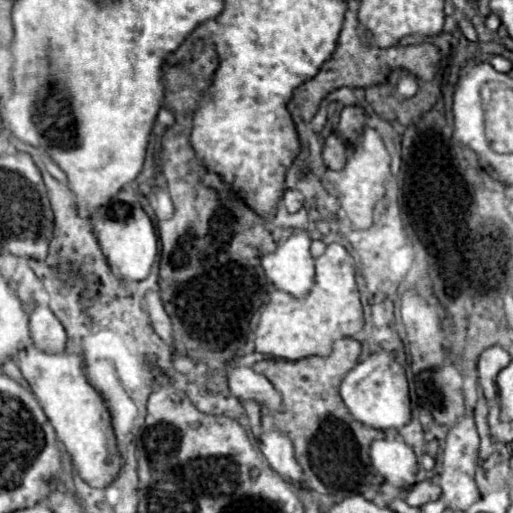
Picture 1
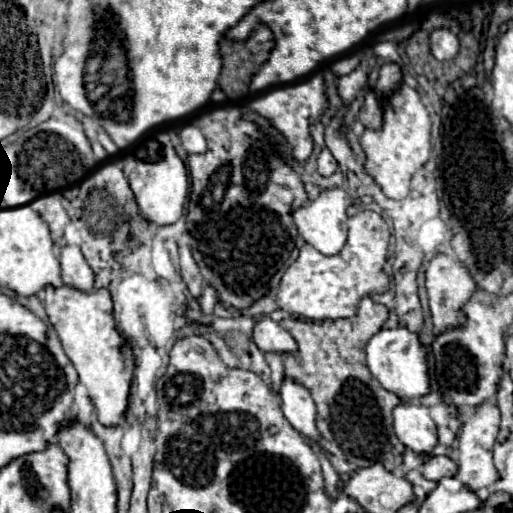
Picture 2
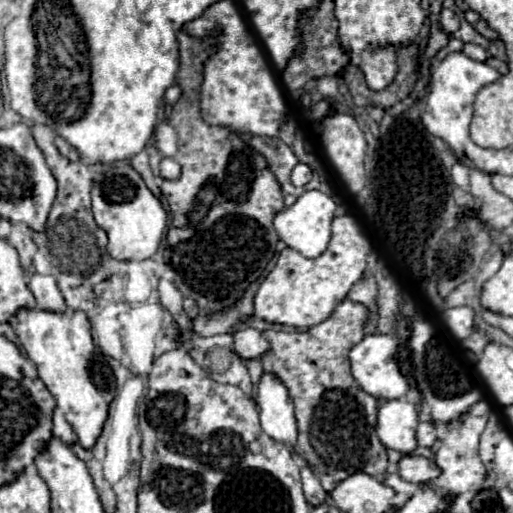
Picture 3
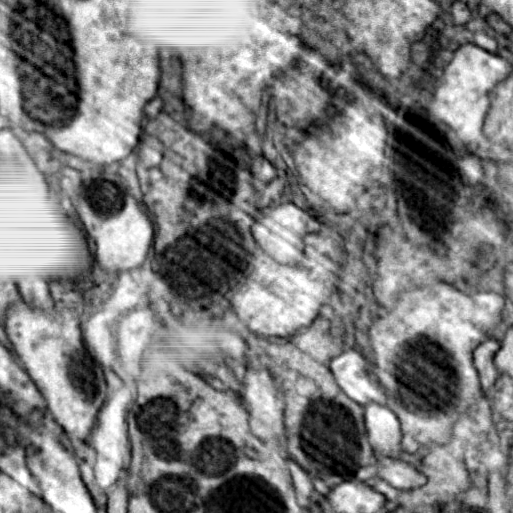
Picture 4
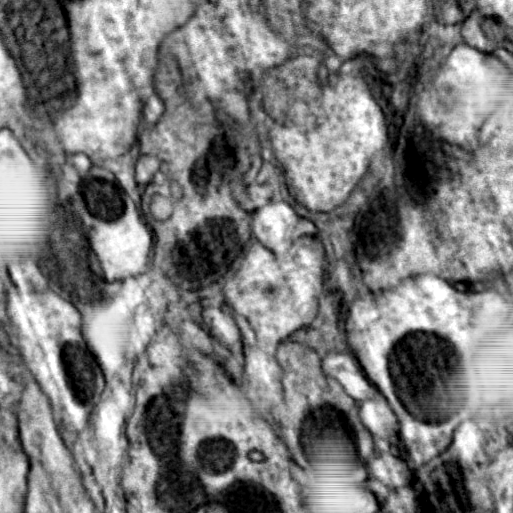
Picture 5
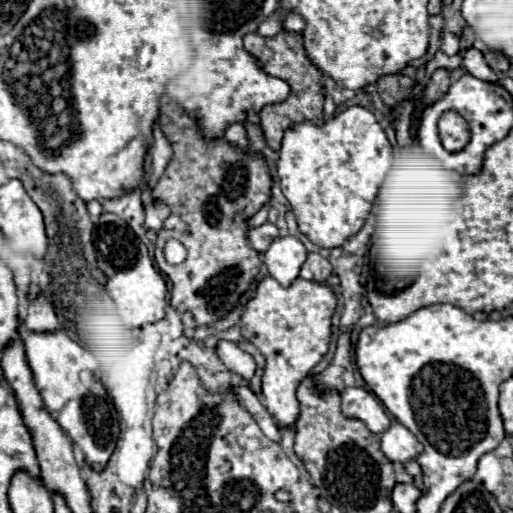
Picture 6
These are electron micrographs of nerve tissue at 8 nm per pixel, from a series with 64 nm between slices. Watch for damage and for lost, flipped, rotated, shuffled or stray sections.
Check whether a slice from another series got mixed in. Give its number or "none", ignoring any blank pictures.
none

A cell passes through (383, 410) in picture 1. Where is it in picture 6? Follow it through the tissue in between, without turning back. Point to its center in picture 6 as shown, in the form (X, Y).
(360, 404)

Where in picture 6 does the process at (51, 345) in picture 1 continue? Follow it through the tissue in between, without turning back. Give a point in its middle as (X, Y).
(41, 318)

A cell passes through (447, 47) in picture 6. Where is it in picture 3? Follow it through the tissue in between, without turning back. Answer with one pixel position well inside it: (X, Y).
(450, 22)

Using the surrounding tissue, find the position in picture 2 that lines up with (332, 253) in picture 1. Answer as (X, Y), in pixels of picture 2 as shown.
(366, 218)

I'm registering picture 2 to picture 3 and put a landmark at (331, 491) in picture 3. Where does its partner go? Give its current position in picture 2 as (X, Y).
(350, 481)

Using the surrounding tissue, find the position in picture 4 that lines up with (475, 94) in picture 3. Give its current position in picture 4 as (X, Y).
(489, 86)

